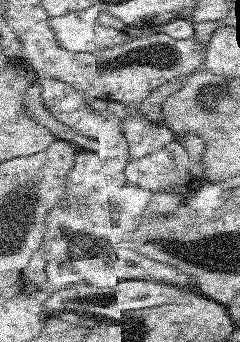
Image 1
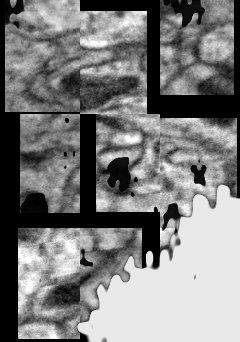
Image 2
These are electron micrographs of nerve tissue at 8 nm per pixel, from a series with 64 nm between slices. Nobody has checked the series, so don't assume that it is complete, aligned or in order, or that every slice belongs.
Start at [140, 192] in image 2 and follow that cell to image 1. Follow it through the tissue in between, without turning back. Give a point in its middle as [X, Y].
[171, 170]

